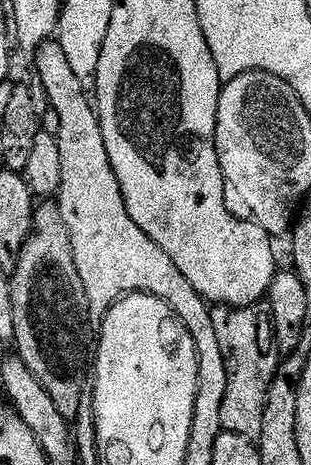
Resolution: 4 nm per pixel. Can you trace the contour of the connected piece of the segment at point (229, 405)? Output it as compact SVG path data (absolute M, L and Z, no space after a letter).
M259 303L236 309L228 305L214 305L210 314L212 327L216 330L216 340L220 342L220 351L224 355L228 371L228 391L224 391L220 423L227 433L257 439L264 431L264 407L268 403L270 388L280 364L270 306Z

